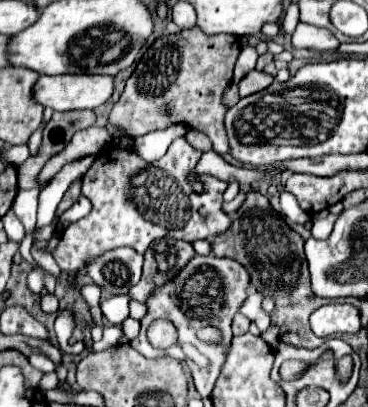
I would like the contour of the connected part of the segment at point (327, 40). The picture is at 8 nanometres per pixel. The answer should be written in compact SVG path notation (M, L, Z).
M299 22L293 32L293 48L315 48L315 50L337 50L337 38L323 28L315 28L311 24Z

